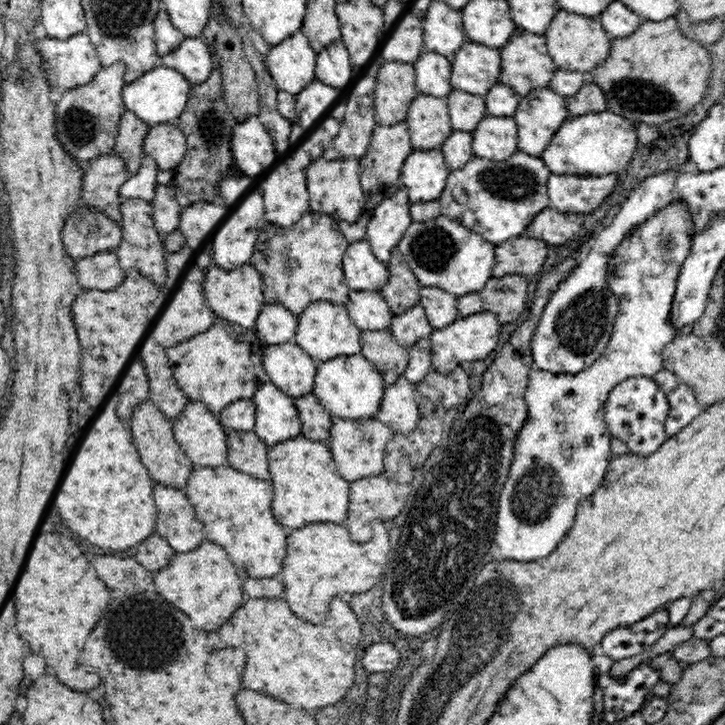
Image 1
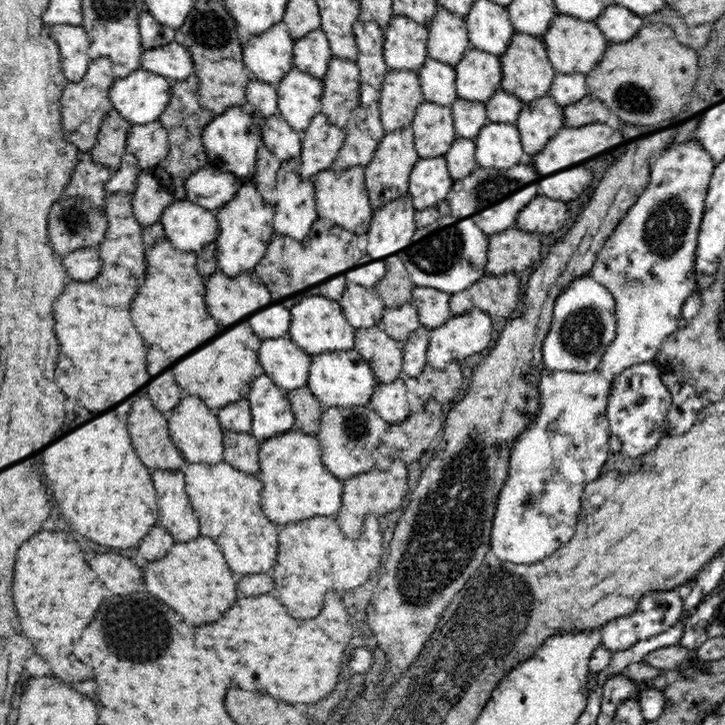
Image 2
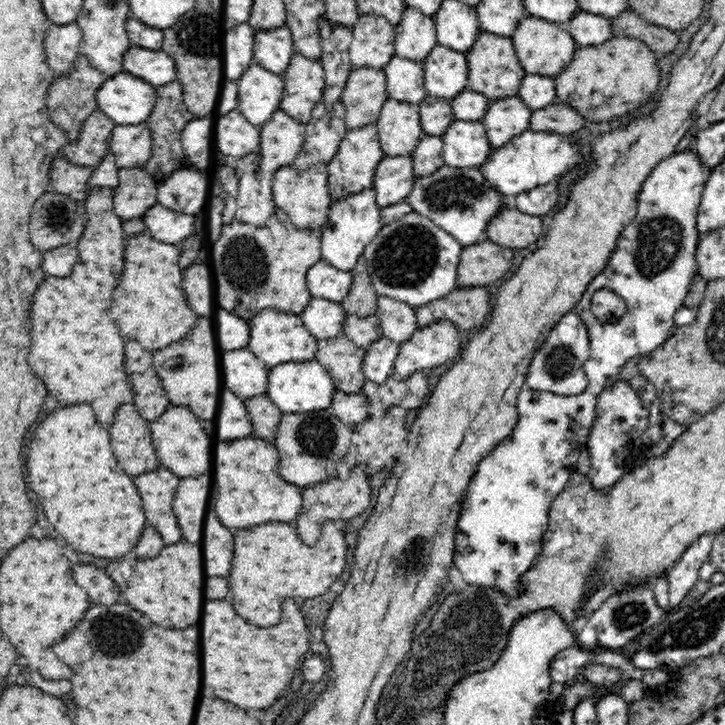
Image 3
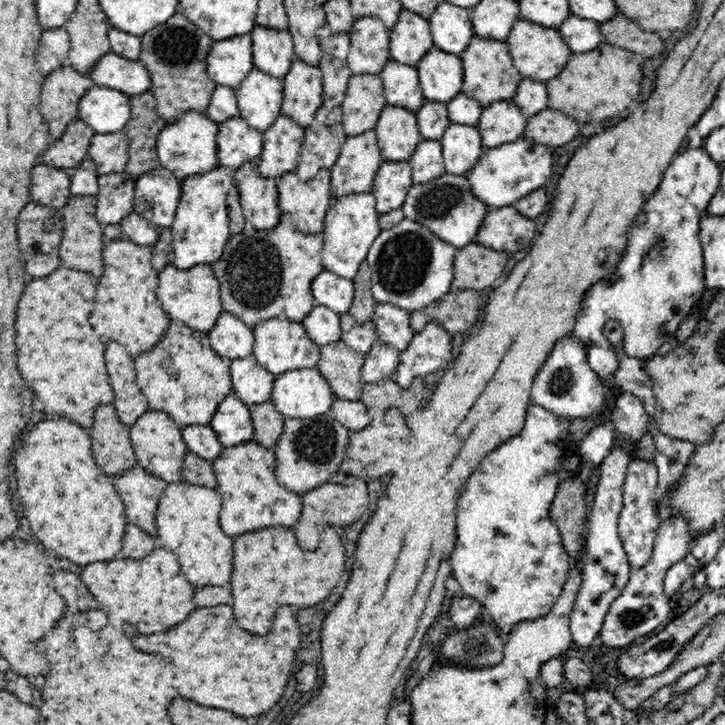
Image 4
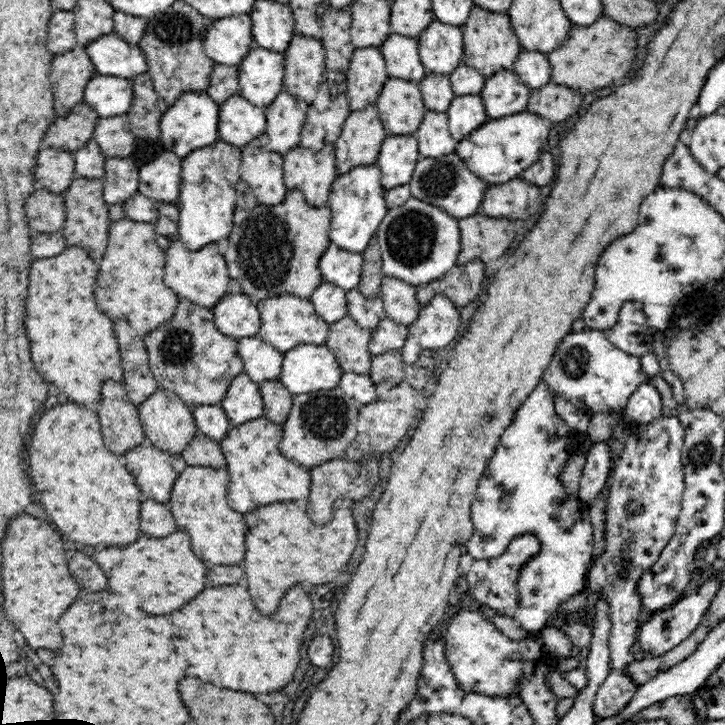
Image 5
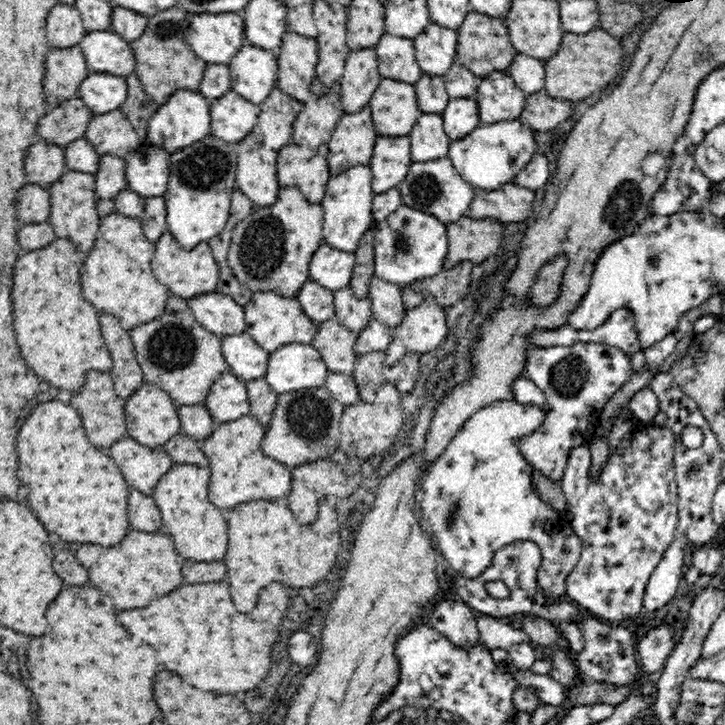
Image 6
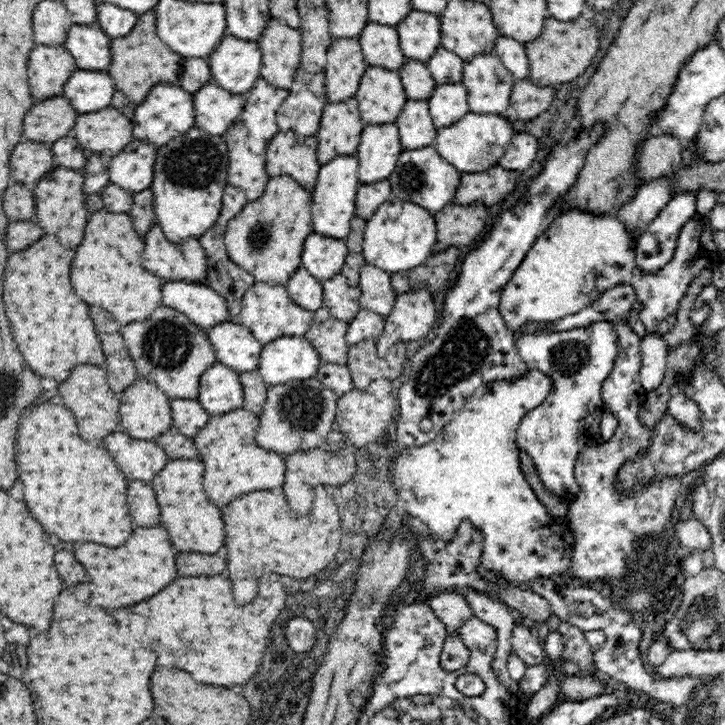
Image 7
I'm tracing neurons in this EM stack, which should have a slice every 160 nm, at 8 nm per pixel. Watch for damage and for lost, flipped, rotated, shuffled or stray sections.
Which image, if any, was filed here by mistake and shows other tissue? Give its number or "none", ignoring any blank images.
none

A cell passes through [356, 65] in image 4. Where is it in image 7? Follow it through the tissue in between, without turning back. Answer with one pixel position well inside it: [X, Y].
[347, 5]

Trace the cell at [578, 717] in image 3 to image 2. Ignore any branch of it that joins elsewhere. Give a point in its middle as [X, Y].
[629, 721]

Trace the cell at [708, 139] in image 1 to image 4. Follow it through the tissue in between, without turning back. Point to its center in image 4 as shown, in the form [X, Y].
[722, 145]

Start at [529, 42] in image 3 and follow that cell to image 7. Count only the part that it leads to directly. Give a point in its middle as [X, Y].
[519, 6]

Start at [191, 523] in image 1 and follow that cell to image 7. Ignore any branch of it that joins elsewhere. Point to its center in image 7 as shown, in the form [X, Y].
[141, 460]

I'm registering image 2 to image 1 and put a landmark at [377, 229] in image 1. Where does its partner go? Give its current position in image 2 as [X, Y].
[392, 243]

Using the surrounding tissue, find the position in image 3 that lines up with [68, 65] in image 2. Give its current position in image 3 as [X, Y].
[62, 66]

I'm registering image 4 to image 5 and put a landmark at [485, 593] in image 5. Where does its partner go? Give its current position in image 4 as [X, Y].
[461, 616]

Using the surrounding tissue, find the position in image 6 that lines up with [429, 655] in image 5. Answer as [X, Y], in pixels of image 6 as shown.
[418, 663]

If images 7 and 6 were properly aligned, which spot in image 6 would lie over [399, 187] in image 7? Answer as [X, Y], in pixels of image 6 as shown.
[400, 194]

